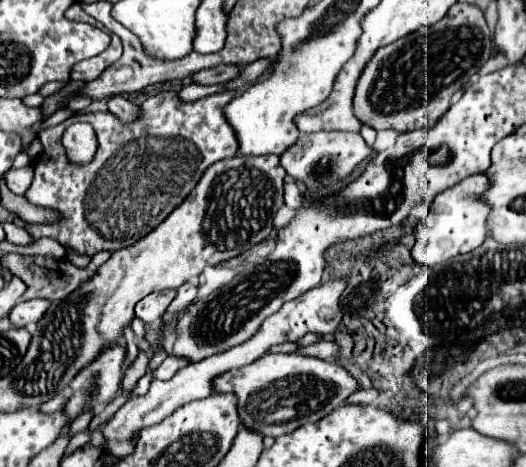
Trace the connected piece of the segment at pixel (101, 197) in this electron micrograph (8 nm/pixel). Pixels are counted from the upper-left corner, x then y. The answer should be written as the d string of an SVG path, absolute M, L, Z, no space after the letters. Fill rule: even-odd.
M222 90L218 94L184 102L178 92L158 92L140 104L140 114L134 122L122 122L110 112L78 112L72 118L64 120L58 126L46 128L38 134L42 142L42 154L34 160L34 180L26 190L26 200L40 208L50 208L60 214L56 222L50 224L28 224L26 230L34 238L54 238L64 248L70 248L76 254L94 256L102 250L120 250L136 244L148 232L152 232L198 184L204 170L224 158L232 158L238 154L238 138L234 128L224 116L224 106L236 98L238 90ZM74 122L88 122L96 128L98 136L98 152L90 164L74 166L66 160L62 134Z

